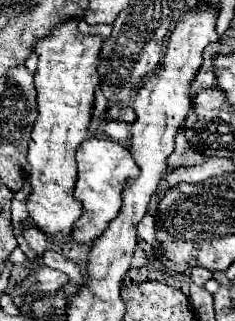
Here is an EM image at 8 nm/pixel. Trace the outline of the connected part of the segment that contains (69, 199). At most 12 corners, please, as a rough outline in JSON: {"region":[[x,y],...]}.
{"region":[[69,19],[35,45],[29,219],[69,237],[101,37]]}

